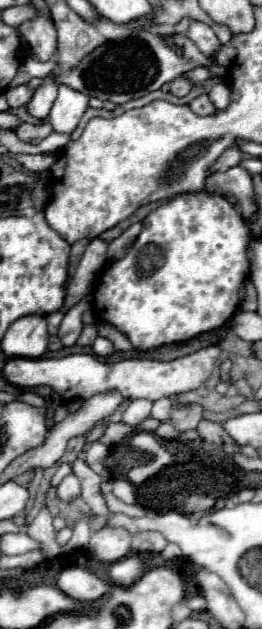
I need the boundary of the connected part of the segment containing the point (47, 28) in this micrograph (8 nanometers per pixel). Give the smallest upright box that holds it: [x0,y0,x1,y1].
[19,17,57,61]

